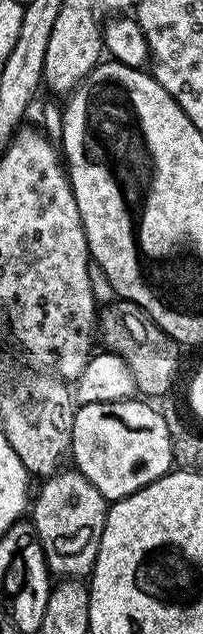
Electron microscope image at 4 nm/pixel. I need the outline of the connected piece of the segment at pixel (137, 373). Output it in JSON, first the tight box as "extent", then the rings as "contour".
{"extent":[98,299,182,398],"contour":[[[116,299],[105,304],[98,313],[98,337],[104,340],[103,348],[116,354],[130,367],[130,375],[136,380],[136,388],[145,398],[163,398],[172,389],[176,381],[176,372],[180,369],[180,352],[182,346],[175,341],[162,327],[152,322],[152,318],[139,309],[133,301]]]}

